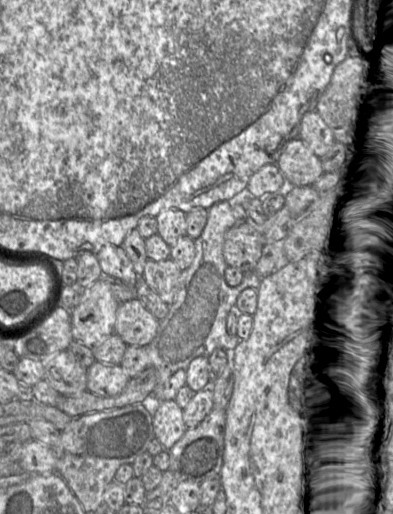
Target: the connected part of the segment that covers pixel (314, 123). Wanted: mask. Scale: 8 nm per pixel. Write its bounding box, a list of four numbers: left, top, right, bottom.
[299,110,336,157]

